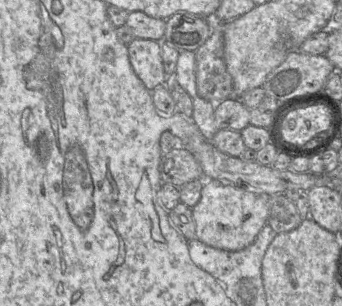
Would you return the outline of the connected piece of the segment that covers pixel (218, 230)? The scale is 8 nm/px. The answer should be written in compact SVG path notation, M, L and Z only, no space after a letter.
M216 179L204 180L199 202L192 207L196 239L214 248L239 251L250 244L268 222L272 196Z

